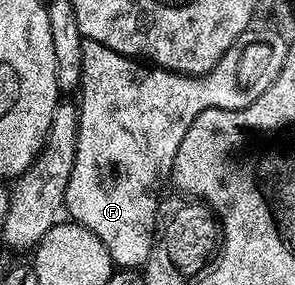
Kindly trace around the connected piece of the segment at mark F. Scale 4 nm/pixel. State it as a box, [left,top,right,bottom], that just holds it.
[64,31,258,253]

